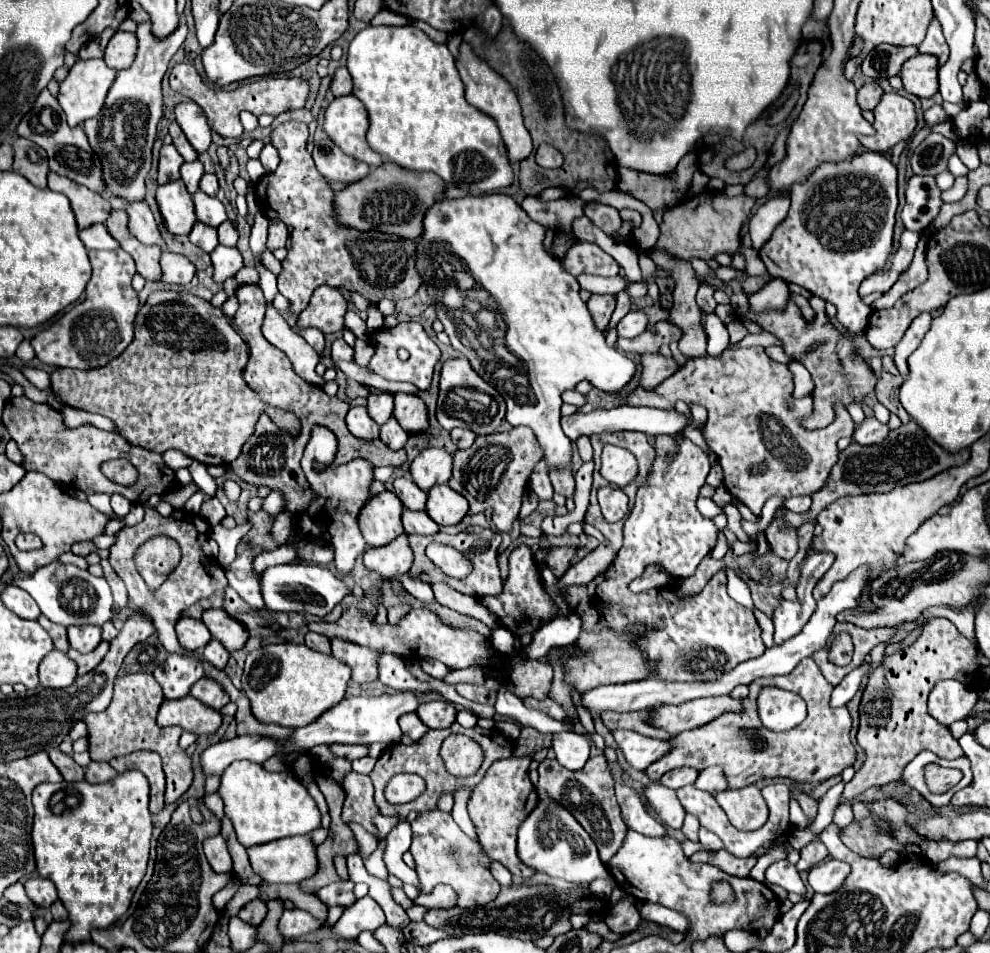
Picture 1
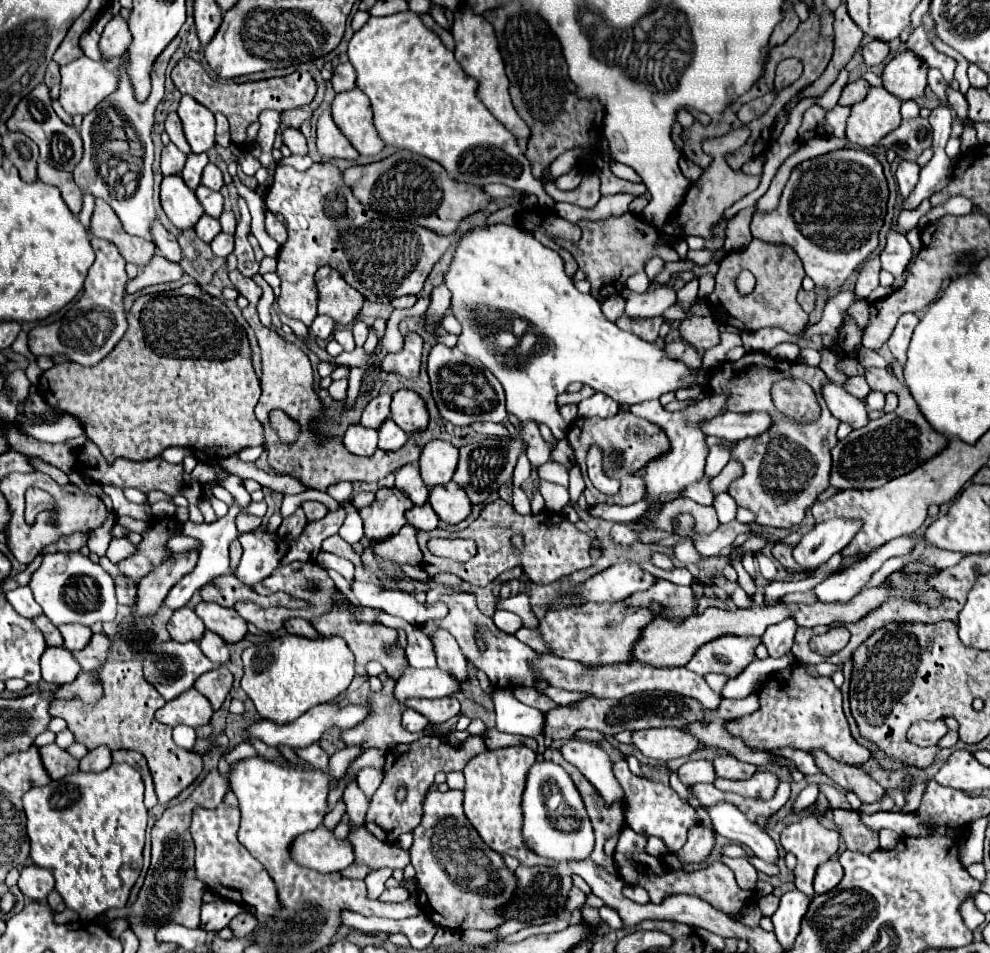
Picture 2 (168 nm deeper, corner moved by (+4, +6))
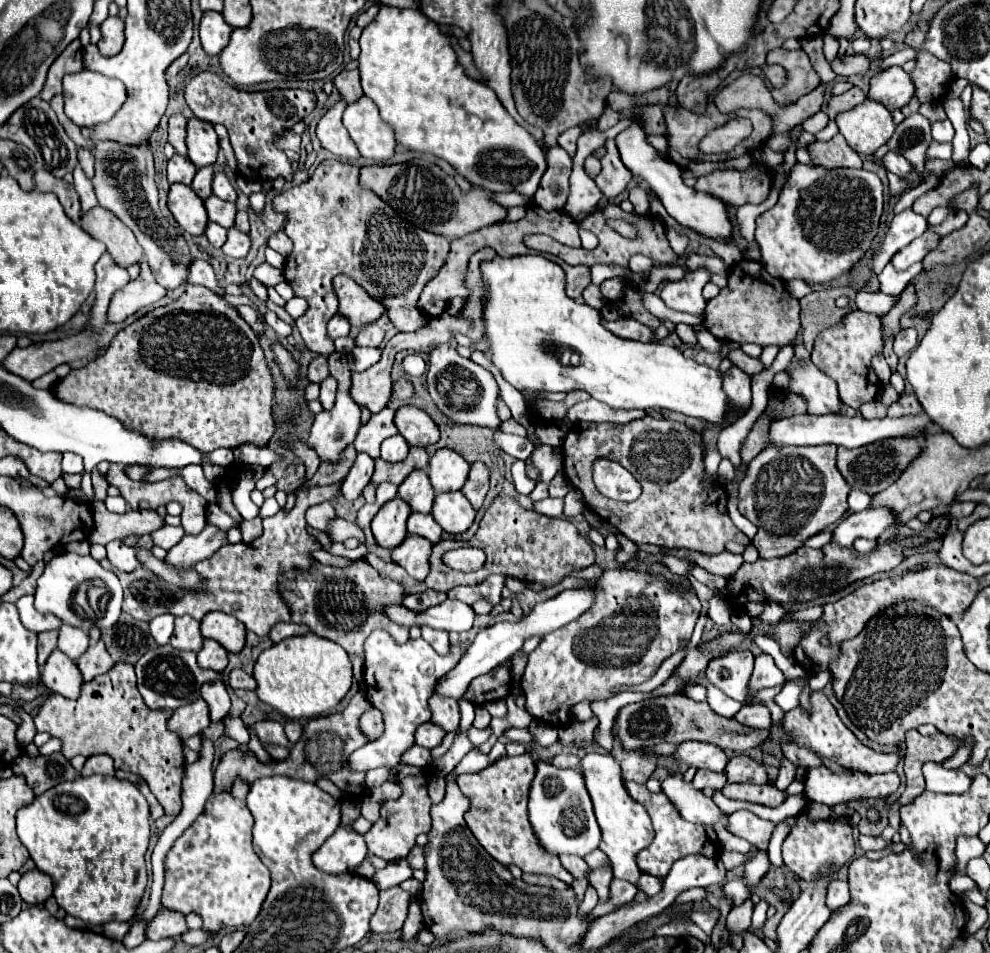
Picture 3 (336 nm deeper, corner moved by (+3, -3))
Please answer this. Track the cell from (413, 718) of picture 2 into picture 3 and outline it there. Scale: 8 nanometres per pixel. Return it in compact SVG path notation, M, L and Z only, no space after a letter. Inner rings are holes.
M426 722L416 730L416 744L422 746L422 748L432 750L432 748L442 744L444 736L446 736L446 730L442 730L440 726L436 726L432 722Z

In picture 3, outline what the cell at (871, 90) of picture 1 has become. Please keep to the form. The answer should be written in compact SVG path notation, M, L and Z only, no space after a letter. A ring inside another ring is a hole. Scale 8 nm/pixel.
M850 88L848 92L844 92L844 94L840 94L840 96L832 96L832 98L828 100L828 110L826 110L826 114L828 114L830 120L834 120L836 114L846 112L846 110L852 110L854 106L862 104L864 100L866 100L866 94L864 94L860 88Z

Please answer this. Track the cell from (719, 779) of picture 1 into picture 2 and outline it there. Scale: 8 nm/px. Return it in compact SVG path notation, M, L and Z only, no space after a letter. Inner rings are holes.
M719 755L713 759L713 767L715 767L715 775L723 777L723 779L749 779L757 767L743 763L731 755Z

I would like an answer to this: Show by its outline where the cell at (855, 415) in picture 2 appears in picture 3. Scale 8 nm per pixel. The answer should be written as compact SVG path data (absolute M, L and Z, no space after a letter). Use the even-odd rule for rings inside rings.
M794 342L792 346L794 358L786 366L790 378L786 390L804 398L808 414L838 414L842 402L836 390L836 382L810 362L810 352L802 342Z

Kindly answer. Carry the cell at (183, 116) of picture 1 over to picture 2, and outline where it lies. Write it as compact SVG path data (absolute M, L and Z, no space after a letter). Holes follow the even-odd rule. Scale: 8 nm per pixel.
M189 95L181 97L179 109L177 109L185 137L191 145L193 153L209 151L215 145L215 117L211 111L207 111L199 101L191 99Z

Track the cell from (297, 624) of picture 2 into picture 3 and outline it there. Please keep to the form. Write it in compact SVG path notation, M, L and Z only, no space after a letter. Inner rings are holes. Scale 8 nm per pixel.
M278 622L278 624L274 624L272 626L272 630L270 630L270 640L276 644L276 642L280 642L280 640L284 640L284 638L290 638L290 636L300 636L300 634L308 634L310 630L308 630L308 626L304 626L304 624L294 624L294 622Z

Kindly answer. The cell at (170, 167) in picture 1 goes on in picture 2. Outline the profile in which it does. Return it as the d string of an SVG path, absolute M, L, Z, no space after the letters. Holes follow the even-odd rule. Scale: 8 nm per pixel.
M173 143L165 145L163 153L161 153L161 171L163 171L163 175L181 173L181 169L185 167L185 159L187 159L187 155L183 155Z

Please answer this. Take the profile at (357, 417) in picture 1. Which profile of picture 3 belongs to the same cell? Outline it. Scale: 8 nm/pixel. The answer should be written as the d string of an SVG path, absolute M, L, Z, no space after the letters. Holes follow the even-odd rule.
M358 454L350 474L342 482L342 494L346 500L354 502L362 494L364 486L370 482L372 470L374 470L374 460L368 454Z

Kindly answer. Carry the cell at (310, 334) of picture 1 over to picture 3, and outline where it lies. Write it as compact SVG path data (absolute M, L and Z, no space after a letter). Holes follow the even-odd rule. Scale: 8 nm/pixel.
M336 314L330 322L328 322L328 336L334 340L334 338L338 338L338 336L348 336L348 332L350 332L350 322L348 322L348 318L342 318L342 314Z

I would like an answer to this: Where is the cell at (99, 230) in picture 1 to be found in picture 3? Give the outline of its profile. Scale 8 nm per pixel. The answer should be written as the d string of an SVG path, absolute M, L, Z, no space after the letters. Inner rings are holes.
M78 164L76 170L74 170L74 188L76 188L78 196L80 196L80 202L82 202L82 210L84 210L84 212L88 212L90 208L98 206L98 198L96 198L96 194L94 194L92 180L84 174L84 170L82 170L80 164Z

